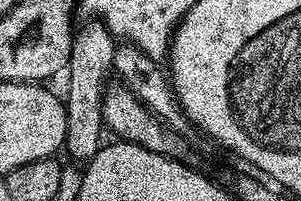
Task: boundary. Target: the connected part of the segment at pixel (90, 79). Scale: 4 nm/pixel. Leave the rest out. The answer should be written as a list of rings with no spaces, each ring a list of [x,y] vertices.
[[[88,22],[81,34],[76,33],[71,39],[71,58],[65,69],[67,78],[67,140],[65,154],[75,164],[86,164],[104,145],[105,123],[103,120],[103,95],[108,85],[107,73],[112,73],[114,52],[117,45],[115,35],[111,34],[102,22]]]

